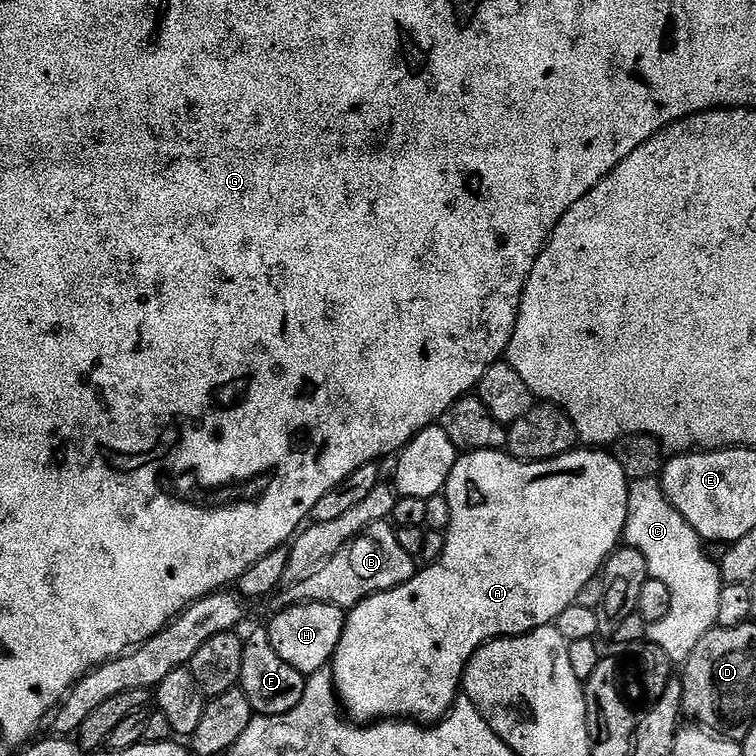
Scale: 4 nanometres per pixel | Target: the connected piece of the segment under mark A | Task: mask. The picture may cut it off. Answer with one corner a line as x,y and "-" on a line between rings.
439,423
416,433
412,441
400,449
396,460
396,480
394,487
400,496
422,498
429,500
431,496
439,496
445,491
450,502
450,526
445,538
445,552
437,561
421,567
410,582
385,592
374,594
360,604
356,604
347,613
342,630
342,638
338,642
338,650
332,656
330,665
332,676
336,680
336,695
342,705
343,711
356,722
379,722
393,718
411,718
416,722
439,722
447,716
456,697
461,695
464,667
468,660
489,640
501,636
521,636
532,632
536,628
546,628
555,625
568,608
576,603
578,594
582,594
582,586
586,582
597,579
601,575
604,561
621,547
626,526
627,494
630,481
627,474
618,466
615,456
608,450
597,450
592,446
577,446
572,451
562,454
558,458
549,460
515,460
504,450
491,452
470,452
461,455
456,464
458,450
450,438
446,438
446,430
442,430

